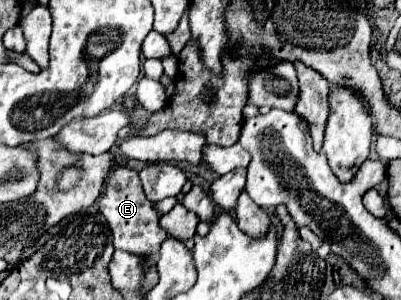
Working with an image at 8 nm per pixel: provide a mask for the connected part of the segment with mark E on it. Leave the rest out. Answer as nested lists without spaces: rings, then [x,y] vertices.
[[[122,166],[122,168],[116,168],[108,176],[106,188],[100,196],[100,212],[112,230],[114,248],[118,248],[118,250],[126,250],[126,252],[138,254],[138,256],[152,256],[152,254],[158,254],[160,244],[168,236],[158,226],[158,212],[152,208],[152,202],[144,196],[142,182],[140,182],[136,170]]]

